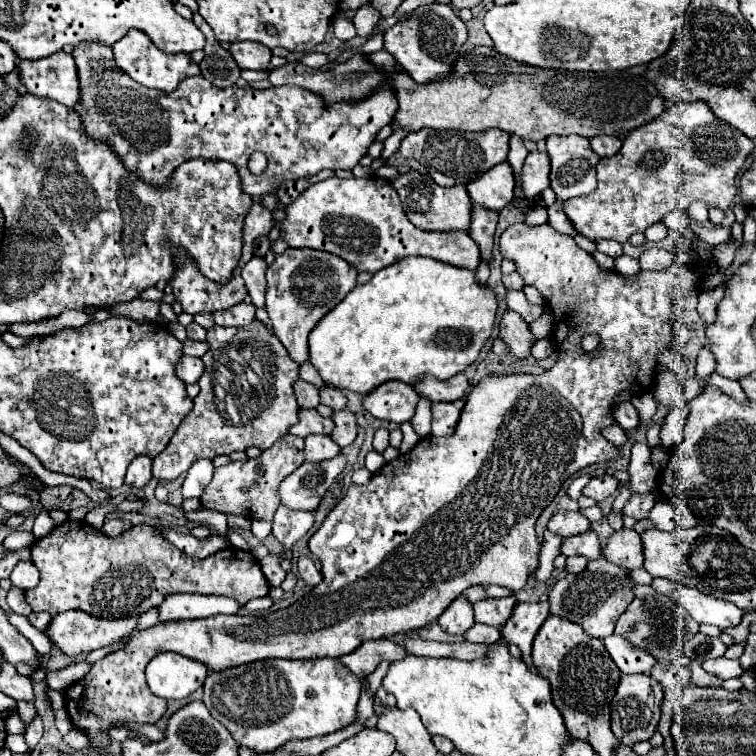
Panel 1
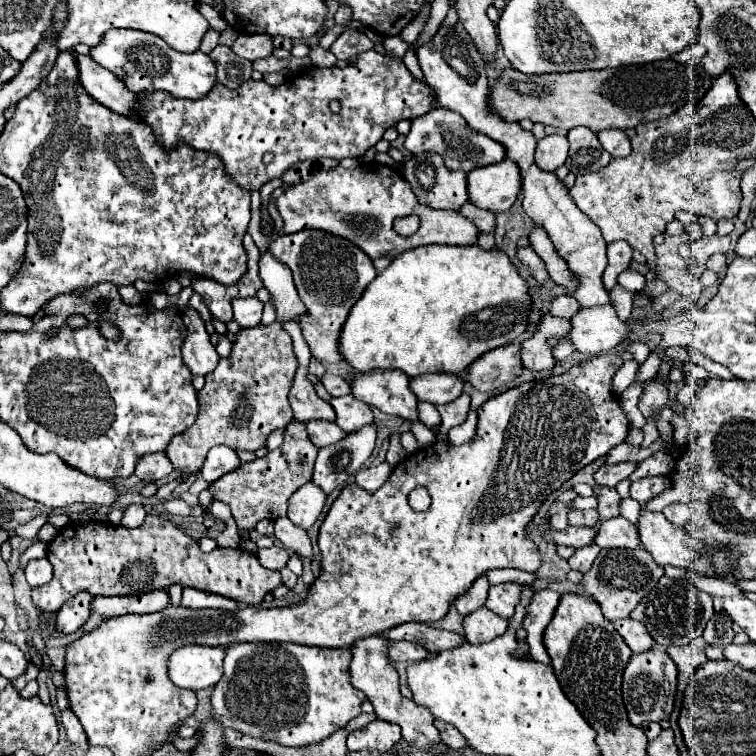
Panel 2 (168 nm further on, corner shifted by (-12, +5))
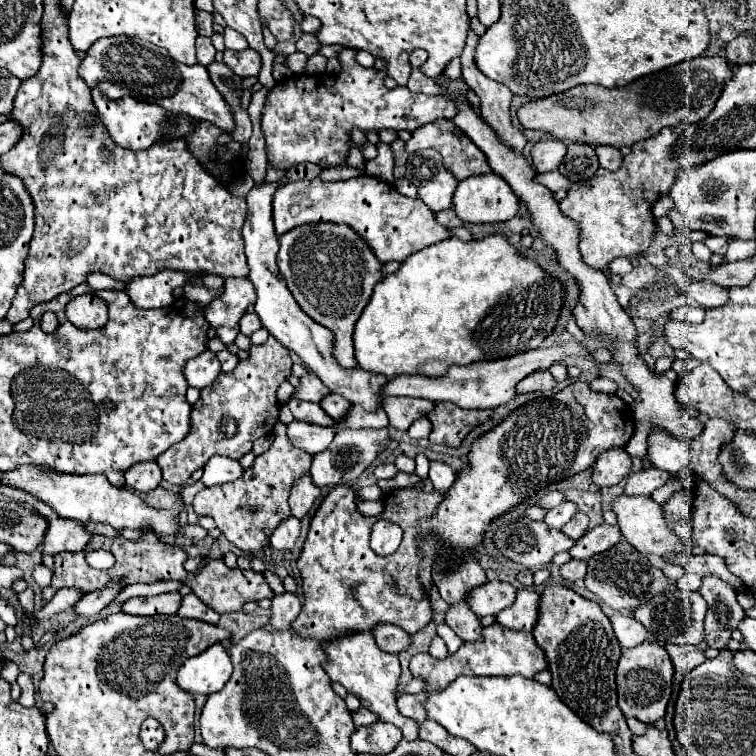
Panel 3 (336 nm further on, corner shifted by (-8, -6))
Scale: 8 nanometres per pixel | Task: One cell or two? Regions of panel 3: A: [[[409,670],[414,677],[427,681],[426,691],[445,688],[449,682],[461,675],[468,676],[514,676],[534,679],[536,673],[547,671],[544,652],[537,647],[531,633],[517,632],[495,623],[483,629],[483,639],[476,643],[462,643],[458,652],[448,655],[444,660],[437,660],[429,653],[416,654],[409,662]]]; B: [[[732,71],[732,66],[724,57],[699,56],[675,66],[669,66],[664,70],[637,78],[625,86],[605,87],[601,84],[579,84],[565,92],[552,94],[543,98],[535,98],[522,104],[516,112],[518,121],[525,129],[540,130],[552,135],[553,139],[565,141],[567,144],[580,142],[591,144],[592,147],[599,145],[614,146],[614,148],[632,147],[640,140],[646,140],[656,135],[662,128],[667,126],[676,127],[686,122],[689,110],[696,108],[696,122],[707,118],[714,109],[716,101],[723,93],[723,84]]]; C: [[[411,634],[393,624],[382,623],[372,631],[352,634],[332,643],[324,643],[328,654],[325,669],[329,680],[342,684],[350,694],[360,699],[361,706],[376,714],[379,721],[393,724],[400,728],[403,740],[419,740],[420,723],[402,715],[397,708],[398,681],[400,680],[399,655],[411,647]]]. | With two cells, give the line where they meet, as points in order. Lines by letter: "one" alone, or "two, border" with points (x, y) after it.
A: one
B: one
C: two, border (372, 631), (371, 634), (375, 643), (382, 650), (398, 655)

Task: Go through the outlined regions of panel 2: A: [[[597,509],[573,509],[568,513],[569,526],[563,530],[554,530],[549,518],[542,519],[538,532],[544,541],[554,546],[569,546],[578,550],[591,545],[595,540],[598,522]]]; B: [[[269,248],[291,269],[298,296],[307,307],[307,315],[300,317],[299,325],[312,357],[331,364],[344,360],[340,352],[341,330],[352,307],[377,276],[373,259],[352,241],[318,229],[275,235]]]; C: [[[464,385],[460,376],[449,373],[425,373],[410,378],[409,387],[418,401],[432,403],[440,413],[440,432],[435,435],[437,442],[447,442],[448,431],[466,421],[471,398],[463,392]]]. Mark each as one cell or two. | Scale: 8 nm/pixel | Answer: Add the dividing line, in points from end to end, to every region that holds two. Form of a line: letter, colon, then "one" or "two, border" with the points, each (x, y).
A: two, border (569, 526), (591, 526), (596, 528)
B: one
C: two, border (463, 392), (454, 400), (437, 406)

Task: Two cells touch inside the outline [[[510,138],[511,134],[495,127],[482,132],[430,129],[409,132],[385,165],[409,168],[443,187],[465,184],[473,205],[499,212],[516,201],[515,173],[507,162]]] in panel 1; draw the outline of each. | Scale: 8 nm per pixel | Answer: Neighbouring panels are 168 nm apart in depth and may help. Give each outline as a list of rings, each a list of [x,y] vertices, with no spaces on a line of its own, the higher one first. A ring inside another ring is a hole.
[[[495,127],[482,132],[430,129],[409,132],[402,139],[398,151],[385,160],[385,165],[396,169],[409,168],[432,178],[433,182],[443,187],[467,185],[496,164],[507,161],[510,138],[511,134]]]
[[[507,161],[496,164],[480,178],[466,185],[473,205],[480,205],[496,212],[514,204],[515,187],[515,173]]]

